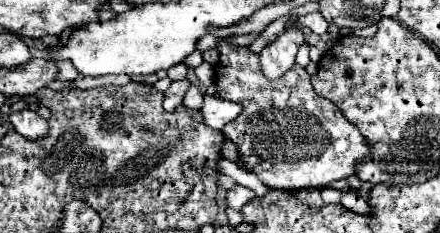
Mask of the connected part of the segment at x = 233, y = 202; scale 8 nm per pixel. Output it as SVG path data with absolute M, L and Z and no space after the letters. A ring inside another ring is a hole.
M236 185L236 187L228 193L226 203L228 203L228 207L240 211L240 207L244 207L246 203L250 203L250 199L254 199L254 197L256 197L256 193L254 193L252 189L242 187L242 185Z

